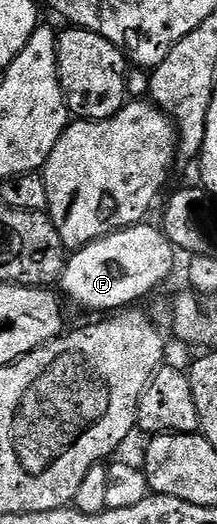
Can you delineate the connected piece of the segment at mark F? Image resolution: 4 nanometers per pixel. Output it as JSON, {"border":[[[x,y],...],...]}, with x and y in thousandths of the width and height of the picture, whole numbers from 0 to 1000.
{"border":[[[677,429],[530,439],[479,454],[429,458],[429,466],[341,479],[290,506],[290,525],[263,540],[286,567],[313,578],[350,576],[401,592],[544,595],[618,586],[636,569],[724,552],[733,538],[783,527],[816,479],[728,429]]]}

